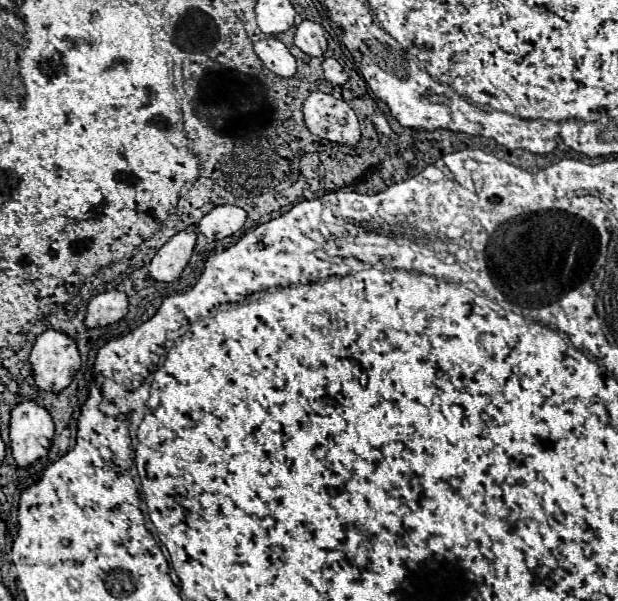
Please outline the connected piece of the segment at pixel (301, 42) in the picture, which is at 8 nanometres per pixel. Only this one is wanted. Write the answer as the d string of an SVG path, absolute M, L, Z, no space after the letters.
M303 21L297 25L295 45L309 57L321 57L327 51L325 29L315 21Z

